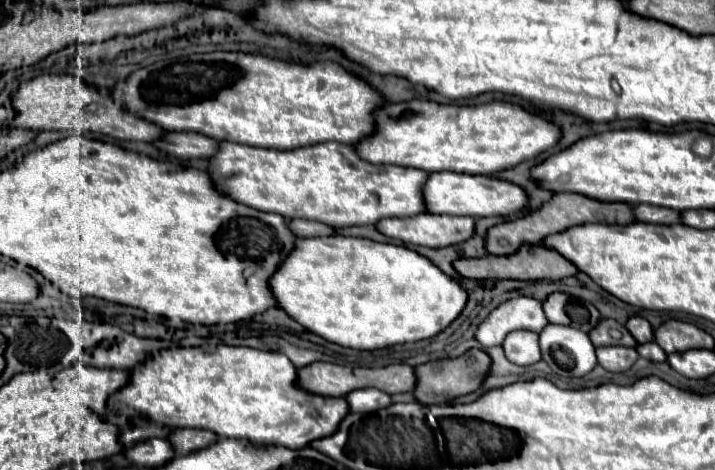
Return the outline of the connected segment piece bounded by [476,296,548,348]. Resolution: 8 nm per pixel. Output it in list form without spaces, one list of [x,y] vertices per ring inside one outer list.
[[[518,296],[512,300],[502,302],[498,308],[494,308],[484,322],[476,330],[476,340],[484,346],[500,346],[506,338],[506,334],[514,330],[532,330],[542,332],[542,328],[548,324],[542,304],[528,296]]]

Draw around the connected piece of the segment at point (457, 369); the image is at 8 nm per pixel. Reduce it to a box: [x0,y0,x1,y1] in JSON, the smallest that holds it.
[414,352,490,406]

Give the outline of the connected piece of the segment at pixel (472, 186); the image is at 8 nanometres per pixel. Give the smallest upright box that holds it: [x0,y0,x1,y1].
[422,172,526,216]

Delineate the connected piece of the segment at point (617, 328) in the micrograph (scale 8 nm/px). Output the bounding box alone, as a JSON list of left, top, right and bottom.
[588,320,636,346]

